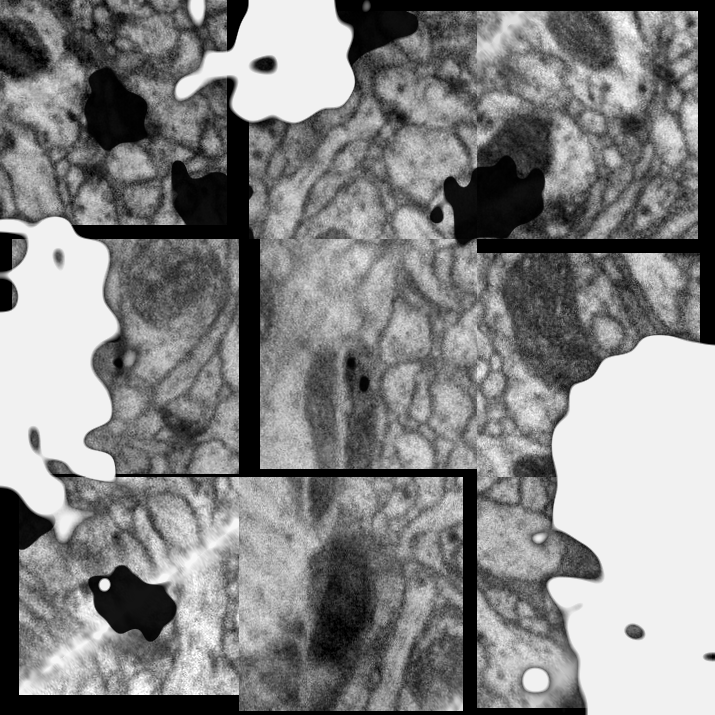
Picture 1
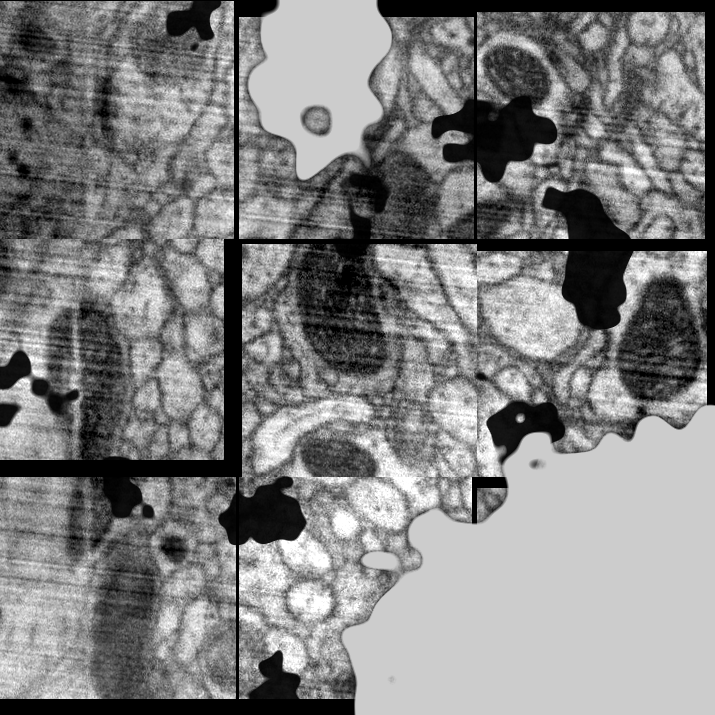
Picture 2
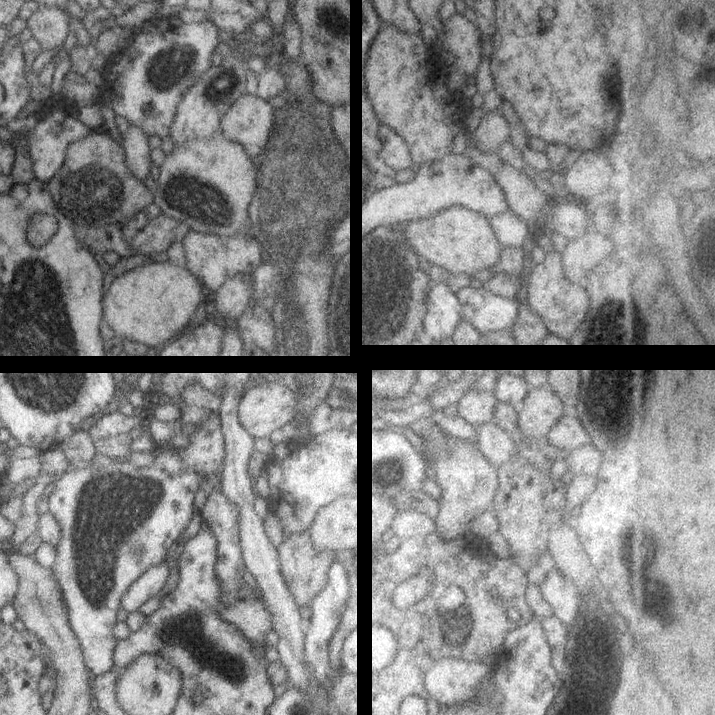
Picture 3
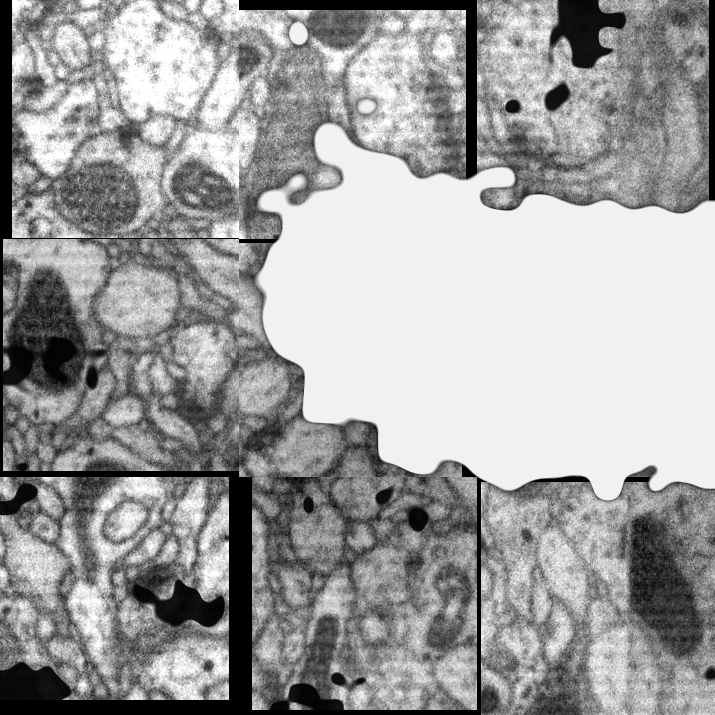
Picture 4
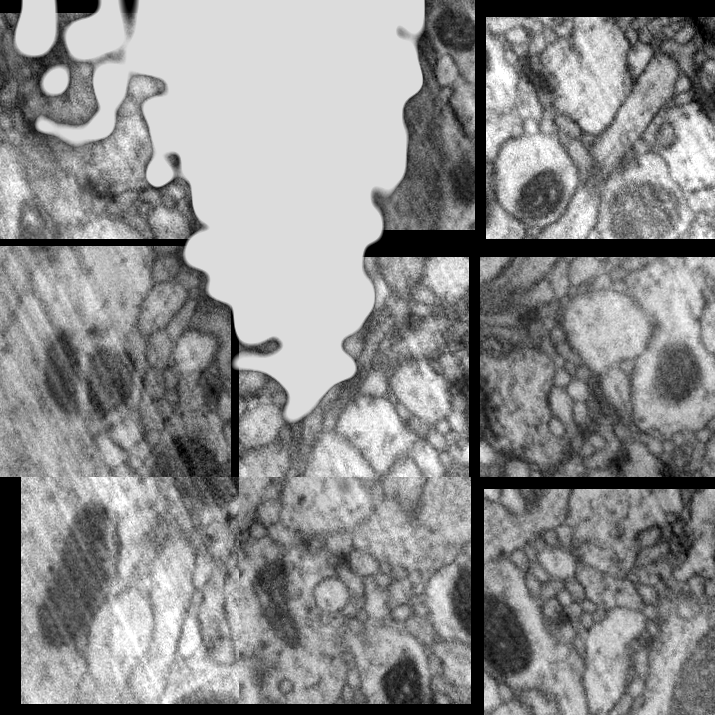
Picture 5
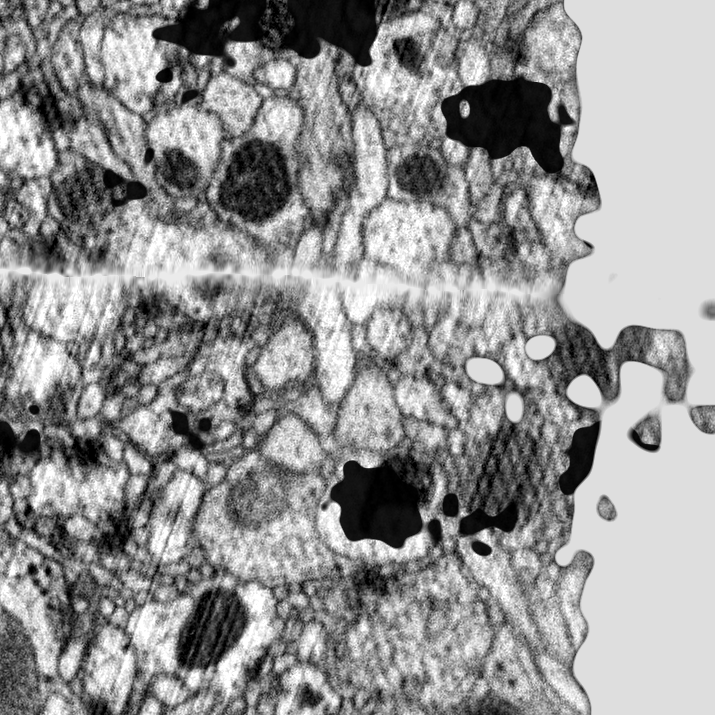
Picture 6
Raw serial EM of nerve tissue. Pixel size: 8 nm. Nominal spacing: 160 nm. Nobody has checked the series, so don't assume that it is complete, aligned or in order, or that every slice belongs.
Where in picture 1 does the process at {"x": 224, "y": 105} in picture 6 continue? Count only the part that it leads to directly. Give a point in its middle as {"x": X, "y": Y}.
{"x": 421, "y": 161}

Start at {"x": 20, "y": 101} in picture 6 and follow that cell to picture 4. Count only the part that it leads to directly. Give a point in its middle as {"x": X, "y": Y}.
{"x": 48, "y": 140}

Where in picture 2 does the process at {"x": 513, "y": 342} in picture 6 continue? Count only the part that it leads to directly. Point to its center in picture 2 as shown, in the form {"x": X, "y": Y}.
{"x": 246, "y": 325}

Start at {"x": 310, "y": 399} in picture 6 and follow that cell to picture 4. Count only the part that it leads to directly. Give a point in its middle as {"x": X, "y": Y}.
{"x": 296, "y": 455}

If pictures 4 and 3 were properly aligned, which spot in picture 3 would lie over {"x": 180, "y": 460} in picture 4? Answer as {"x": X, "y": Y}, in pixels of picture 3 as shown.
{"x": 176, "y": 482}

